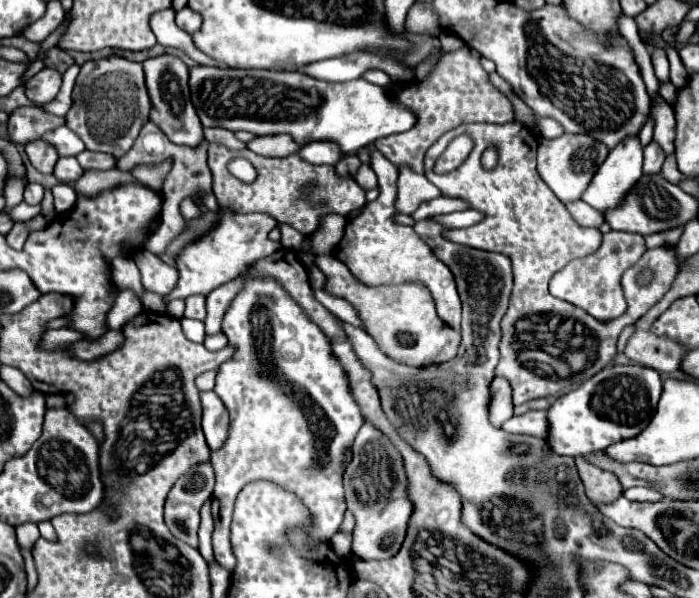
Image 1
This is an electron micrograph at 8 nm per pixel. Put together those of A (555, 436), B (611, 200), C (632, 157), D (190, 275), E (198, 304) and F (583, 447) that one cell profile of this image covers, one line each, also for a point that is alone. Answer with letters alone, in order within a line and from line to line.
A F
B C
D
E

